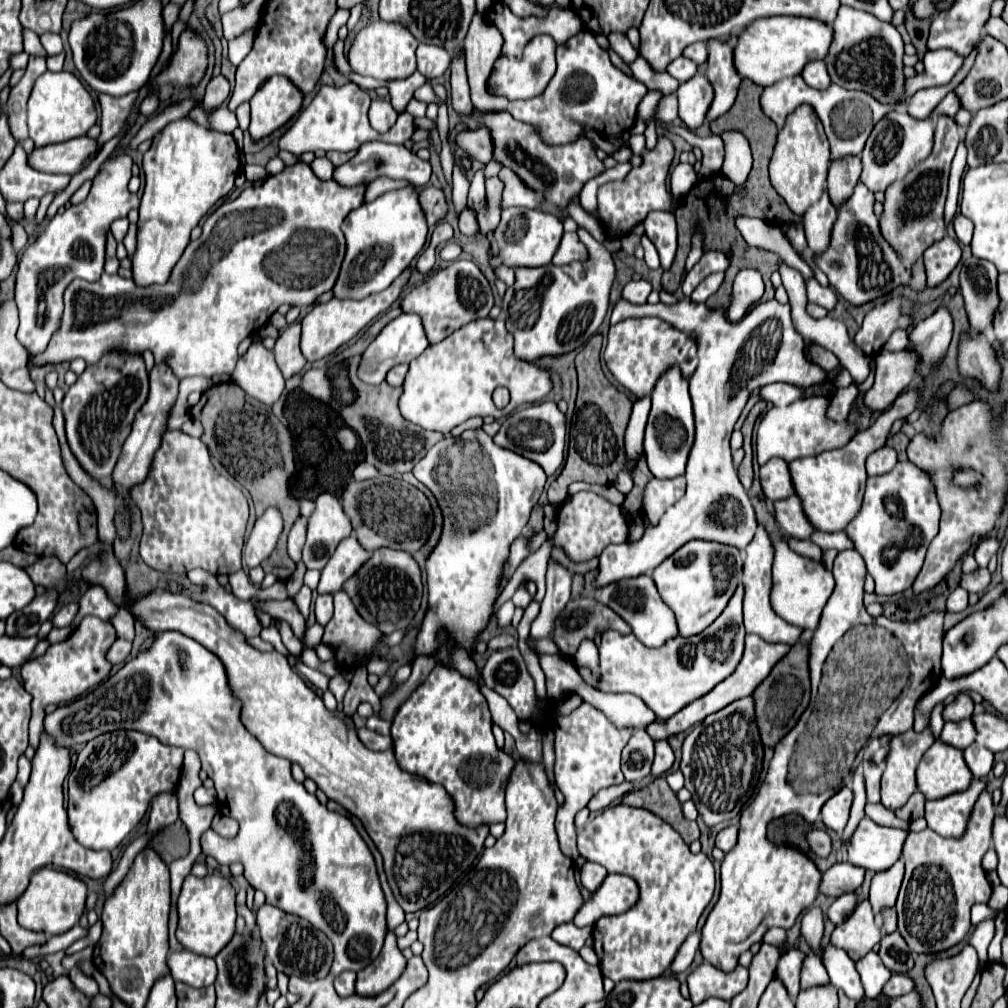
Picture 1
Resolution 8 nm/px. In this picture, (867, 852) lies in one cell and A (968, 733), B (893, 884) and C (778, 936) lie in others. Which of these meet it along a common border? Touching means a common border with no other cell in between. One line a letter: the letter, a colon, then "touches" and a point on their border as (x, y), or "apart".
A: apart
B: touches (889, 867)
C: apart

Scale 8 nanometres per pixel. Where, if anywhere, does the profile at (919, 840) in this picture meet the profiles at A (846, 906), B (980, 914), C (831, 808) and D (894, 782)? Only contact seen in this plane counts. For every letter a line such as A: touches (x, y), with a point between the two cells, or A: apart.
A: apart
B: touches (971, 909)
C: apart
D: apart

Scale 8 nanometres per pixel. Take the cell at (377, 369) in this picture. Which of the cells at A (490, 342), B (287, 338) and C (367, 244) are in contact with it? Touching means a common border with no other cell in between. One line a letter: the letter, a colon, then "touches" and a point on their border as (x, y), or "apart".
A: touches (420, 354)
B: apart
C: apart

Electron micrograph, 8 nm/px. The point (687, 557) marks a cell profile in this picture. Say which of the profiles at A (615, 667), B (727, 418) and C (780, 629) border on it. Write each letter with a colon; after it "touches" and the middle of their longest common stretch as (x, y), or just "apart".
A: touches (715, 619)
B: touches (699, 540)
C: touches (742, 566)

